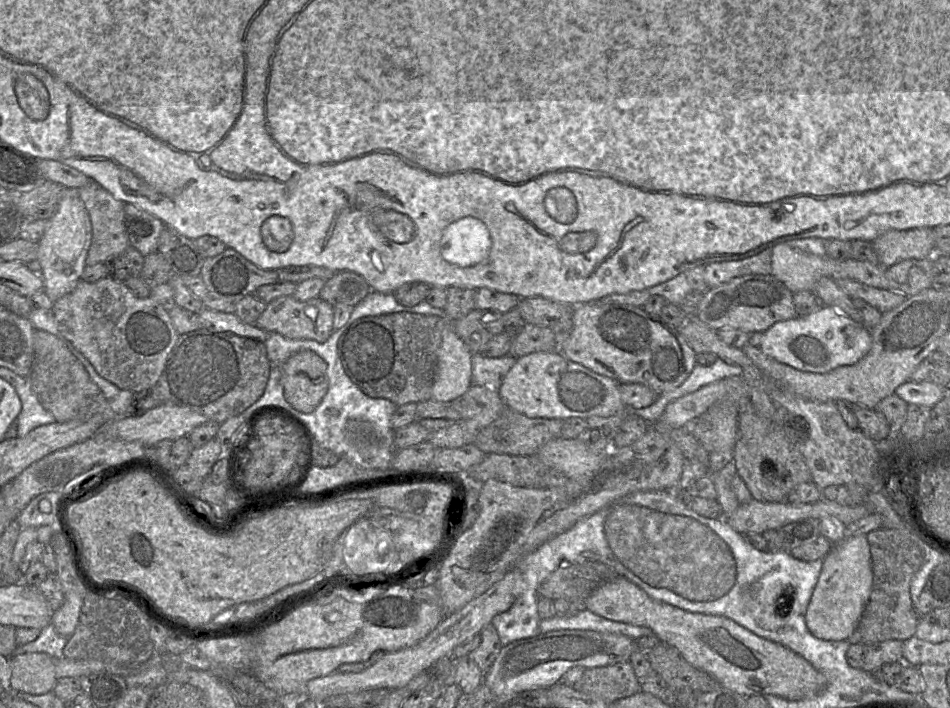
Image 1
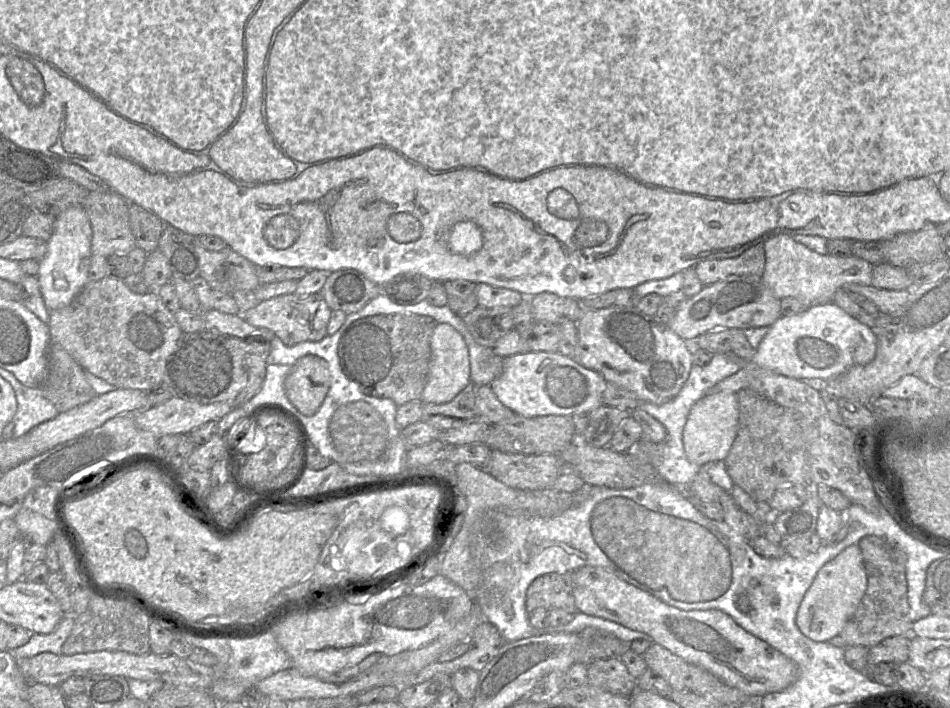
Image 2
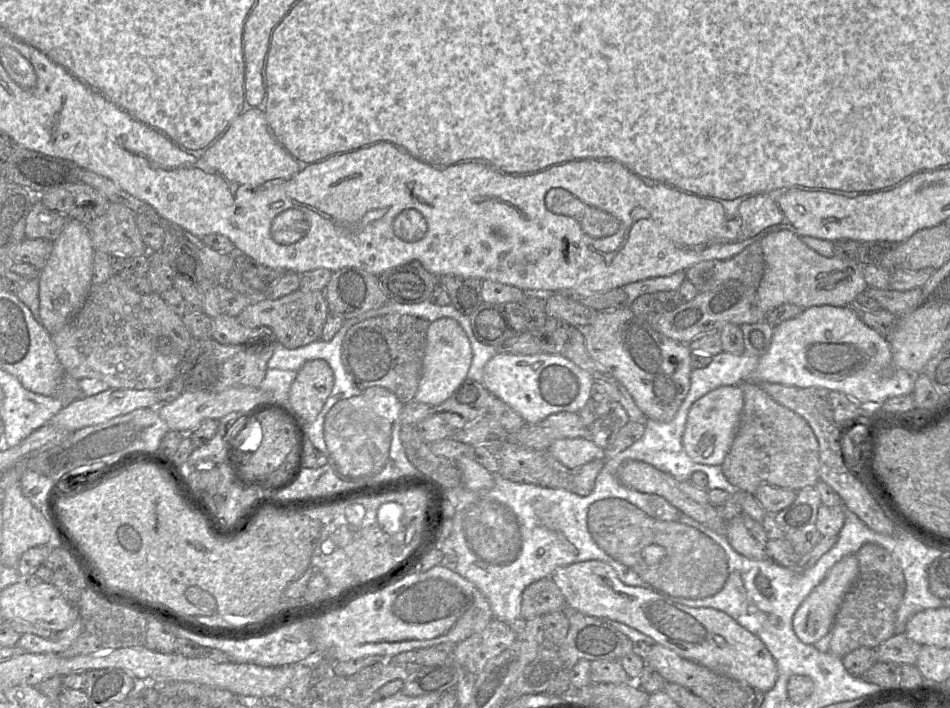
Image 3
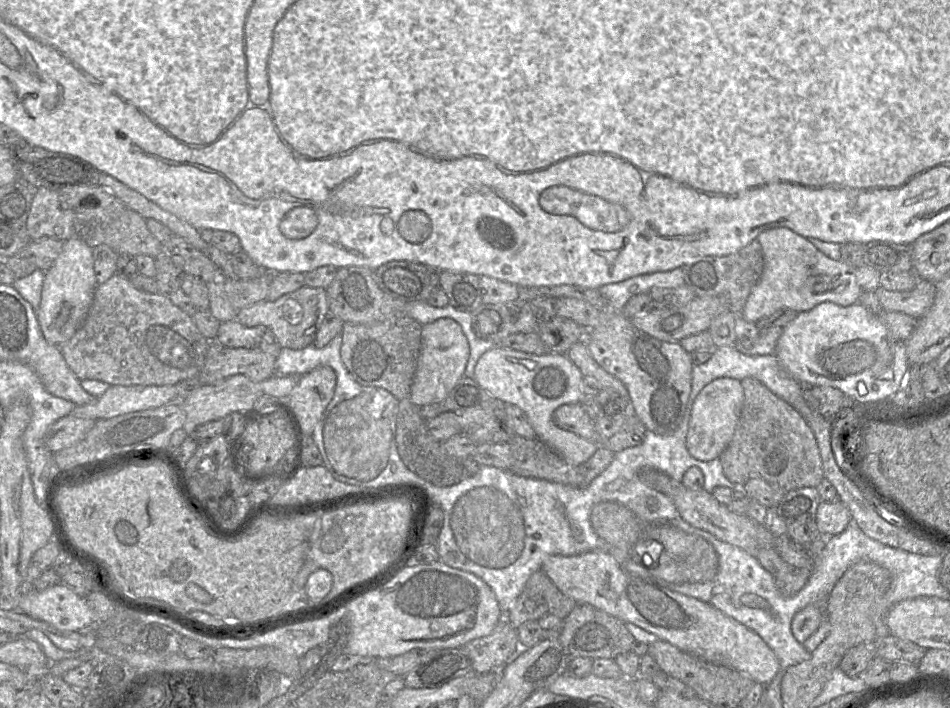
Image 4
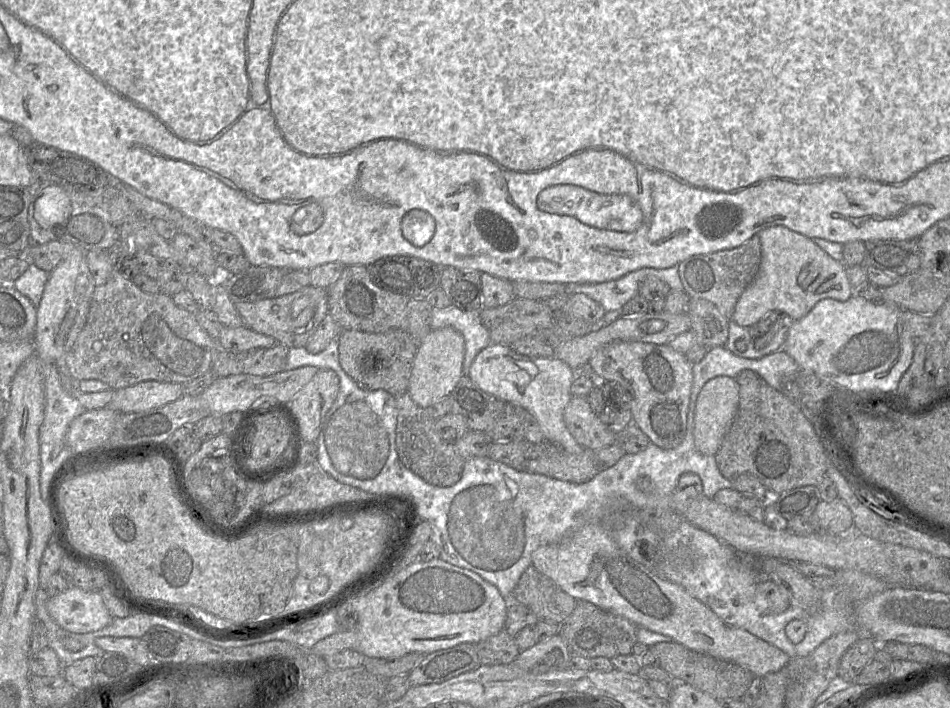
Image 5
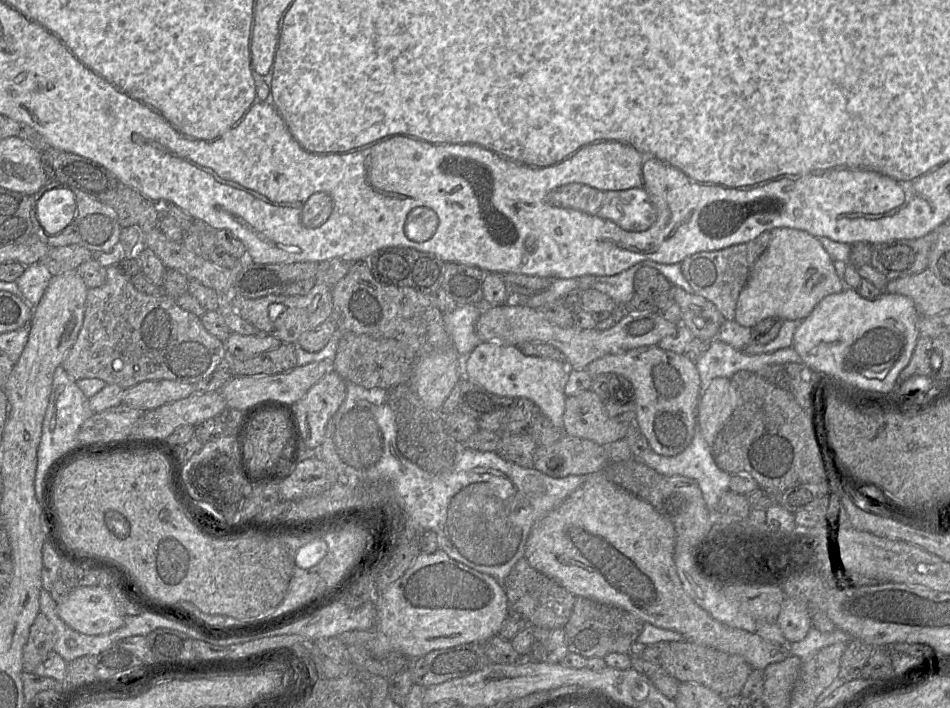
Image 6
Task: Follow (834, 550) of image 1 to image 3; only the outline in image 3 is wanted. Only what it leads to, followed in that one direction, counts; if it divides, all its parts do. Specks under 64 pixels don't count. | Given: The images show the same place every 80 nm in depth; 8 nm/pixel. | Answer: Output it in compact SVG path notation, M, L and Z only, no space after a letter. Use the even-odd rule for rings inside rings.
M856 554L846 555L833 565L822 582L805 598L792 620L795 634L804 644L813 645L829 633L844 596L854 586L858 575L859 563Z

